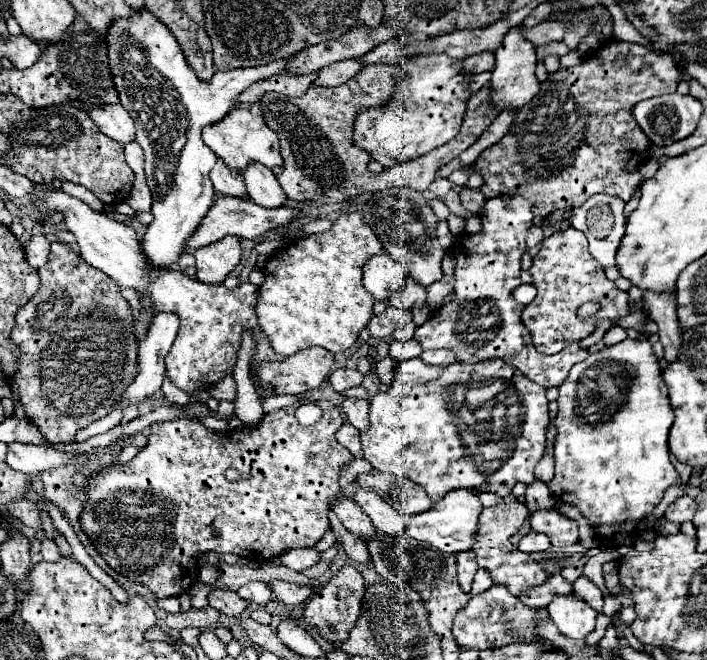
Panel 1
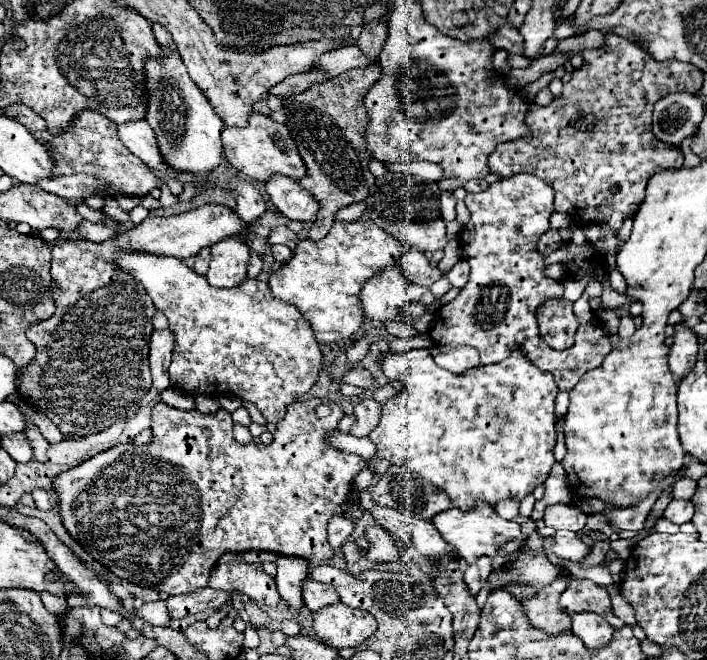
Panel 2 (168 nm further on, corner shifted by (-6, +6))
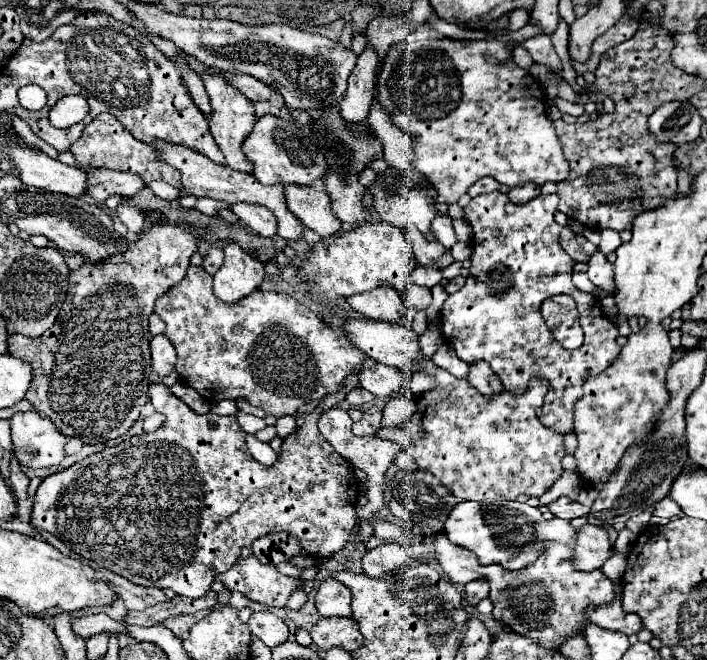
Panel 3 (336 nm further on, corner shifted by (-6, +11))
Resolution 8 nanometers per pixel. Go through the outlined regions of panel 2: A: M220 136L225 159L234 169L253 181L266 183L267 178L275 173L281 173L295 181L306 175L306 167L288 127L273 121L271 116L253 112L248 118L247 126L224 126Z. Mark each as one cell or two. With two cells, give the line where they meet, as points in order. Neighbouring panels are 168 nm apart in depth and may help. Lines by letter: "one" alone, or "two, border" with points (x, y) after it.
A: one

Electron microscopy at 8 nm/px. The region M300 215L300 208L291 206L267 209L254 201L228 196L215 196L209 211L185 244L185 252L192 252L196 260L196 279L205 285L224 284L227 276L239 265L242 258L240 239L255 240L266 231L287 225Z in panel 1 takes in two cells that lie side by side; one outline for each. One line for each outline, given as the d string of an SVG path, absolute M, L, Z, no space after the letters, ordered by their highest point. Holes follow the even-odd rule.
M215 196L215 200L209 211L201 220L200 226L194 231L192 238L188 239L185 244L185 252L194 252L201 247L206 247L211 243L215 243L227 236L235 236L240 239L255 240L262 237L266 231L279 228L282 225L287 225L300 215L300 208L291 206L277 207L274 209L267 209L254 203L254 201L241 200L240 198L228 196Z
M227 236L192 252L196 260L196 279L205 285L224 284L242 258L240 238Z

